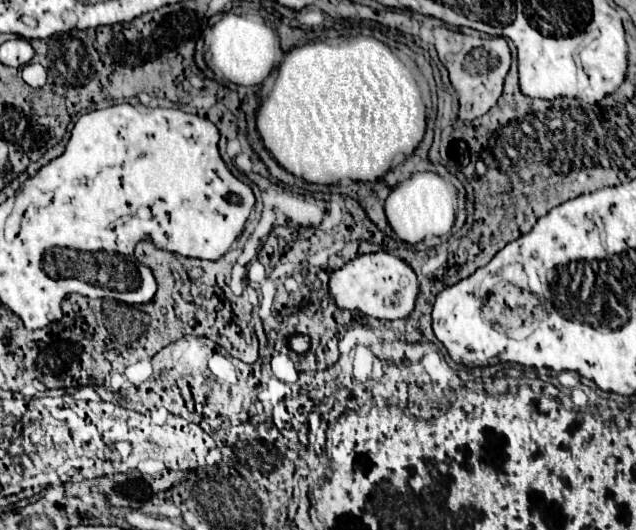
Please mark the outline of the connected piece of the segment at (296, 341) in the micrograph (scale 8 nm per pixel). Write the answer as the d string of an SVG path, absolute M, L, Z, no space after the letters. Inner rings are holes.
M293 335L293 337L287 339L287 343L289 343L289 347L291 347L295 353L299 353L299 355L303 355L303 353L309 349L309 339L307 339L305 335Z

